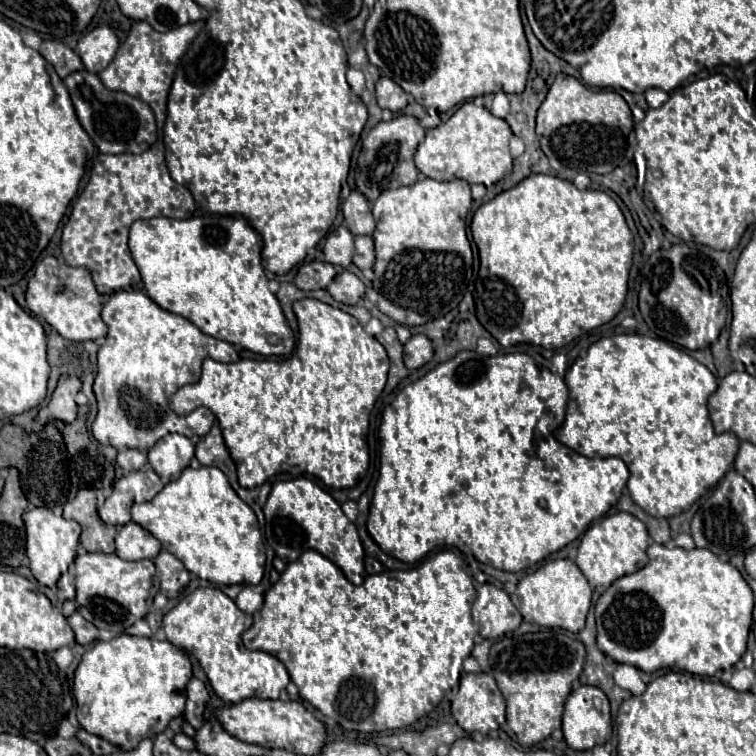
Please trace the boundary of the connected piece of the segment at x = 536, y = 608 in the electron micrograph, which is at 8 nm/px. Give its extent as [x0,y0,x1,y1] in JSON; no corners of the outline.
[512,559,592,633]

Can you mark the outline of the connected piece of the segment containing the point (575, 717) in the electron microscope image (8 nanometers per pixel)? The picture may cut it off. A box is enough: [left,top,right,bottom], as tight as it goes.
[562,685,612,751]

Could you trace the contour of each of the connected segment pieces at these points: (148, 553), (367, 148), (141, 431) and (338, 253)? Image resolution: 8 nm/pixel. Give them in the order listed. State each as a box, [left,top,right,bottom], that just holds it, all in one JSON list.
[[116,521,160,561],[356,115,426,201],[92,291,238,451],[324,225,354,269]]

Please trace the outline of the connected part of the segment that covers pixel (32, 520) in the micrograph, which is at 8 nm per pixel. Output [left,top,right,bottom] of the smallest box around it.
[22,507,80,587]

